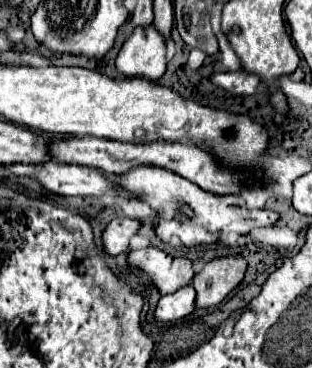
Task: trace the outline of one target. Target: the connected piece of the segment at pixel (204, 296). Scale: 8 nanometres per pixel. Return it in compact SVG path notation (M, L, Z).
M219 257L195 275L193 285L197 289L197 307L219 305L245 277L247 261L243 257Z

